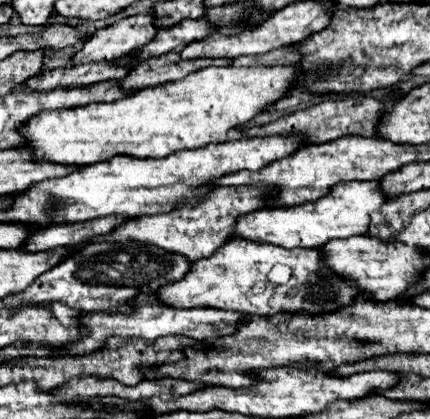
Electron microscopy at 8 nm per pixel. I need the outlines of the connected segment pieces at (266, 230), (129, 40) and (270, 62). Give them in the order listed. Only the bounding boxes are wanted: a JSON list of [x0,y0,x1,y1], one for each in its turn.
[[234,182,384,248],[72,14,156,64],[232,48,300,66]]

